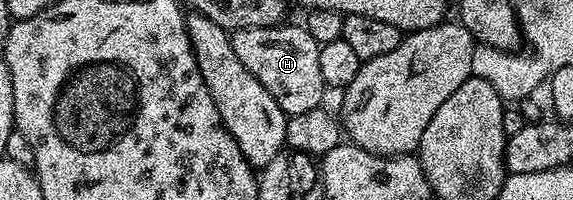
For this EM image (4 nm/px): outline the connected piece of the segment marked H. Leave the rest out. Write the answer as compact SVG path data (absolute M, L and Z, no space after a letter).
M286 25L240 28L231 33L230 39L232 48L236 48L236 56L240 56L240 64L268 88L272 100L276 100L289 116L319 109L323 105L322 97L328 94L328 87L324 84L324 76L320 76L318 42L312 40L305 25Z

